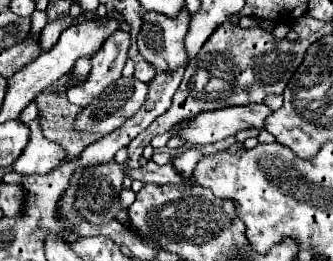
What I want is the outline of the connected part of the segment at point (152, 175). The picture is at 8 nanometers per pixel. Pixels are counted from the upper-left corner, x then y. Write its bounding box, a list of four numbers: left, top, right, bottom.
[126,162,194,184]

